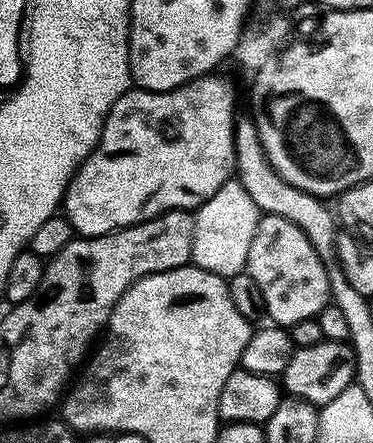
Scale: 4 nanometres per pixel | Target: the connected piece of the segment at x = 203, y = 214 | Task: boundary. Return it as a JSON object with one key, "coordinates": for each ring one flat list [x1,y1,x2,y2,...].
{"coordinates":[[229,180,210,196,195,211,194,248,192,262,212,274,218,274,227,280,241,273,248,265,250,240,254,240,254,228,258,228,258,220,262,213,255,206,250,195,237,180]]}

